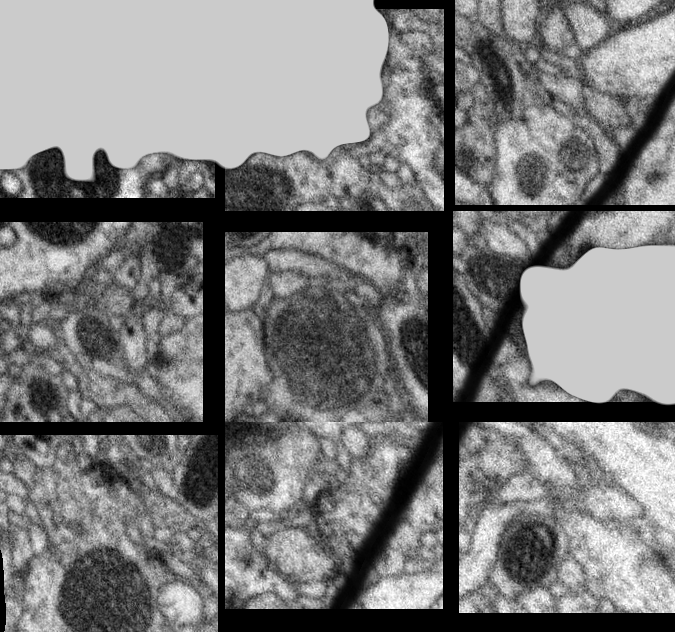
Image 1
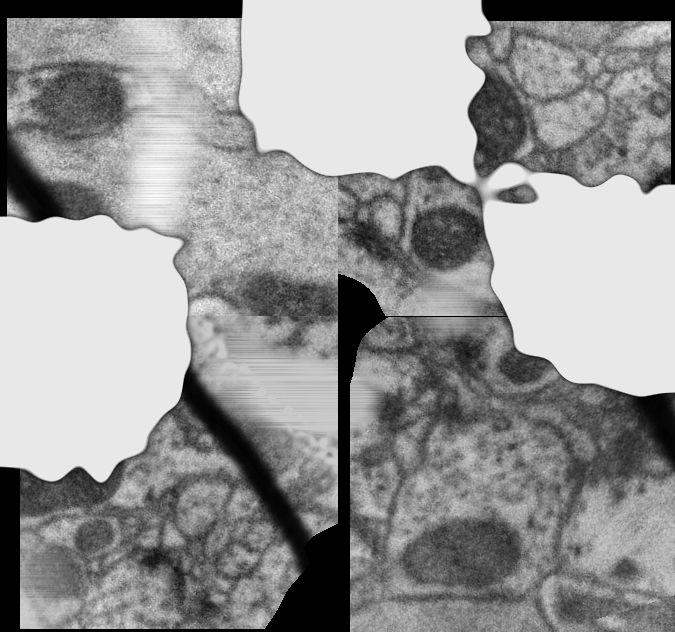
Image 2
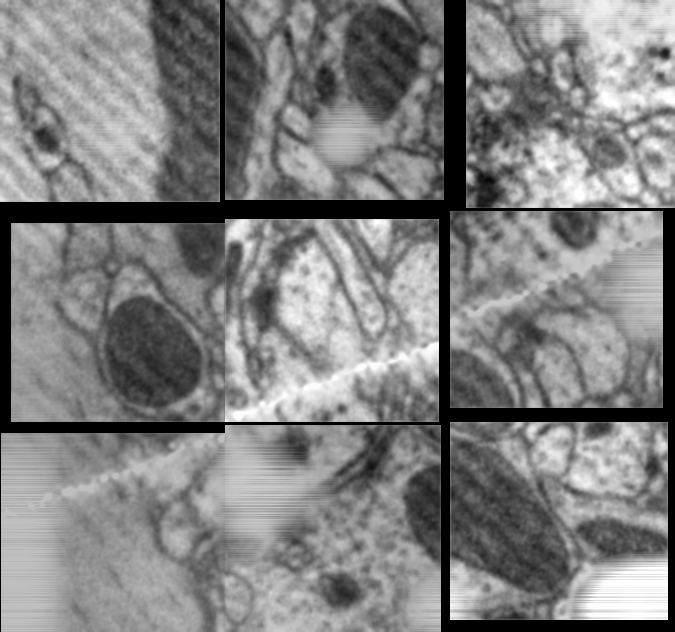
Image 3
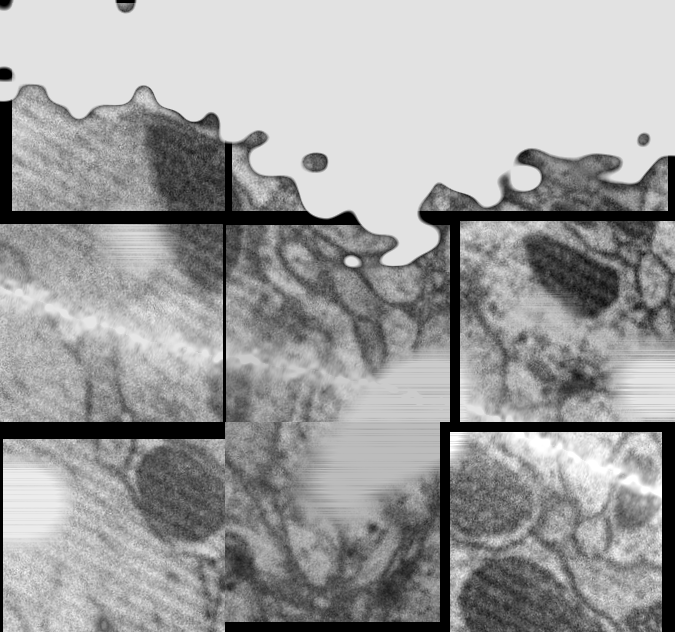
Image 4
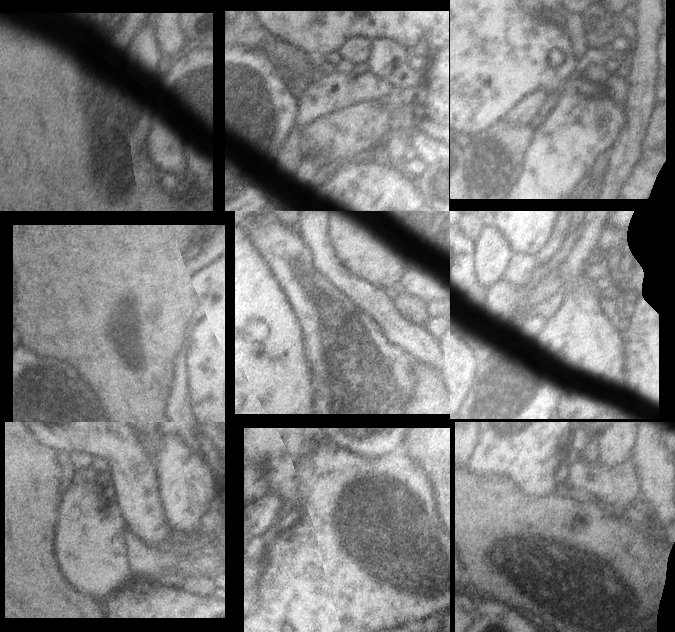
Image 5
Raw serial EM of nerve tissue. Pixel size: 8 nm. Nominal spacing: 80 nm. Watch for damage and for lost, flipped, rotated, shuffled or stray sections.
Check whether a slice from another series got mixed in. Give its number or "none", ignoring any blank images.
1

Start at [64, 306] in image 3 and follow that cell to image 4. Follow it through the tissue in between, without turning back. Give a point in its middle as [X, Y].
[117, 446]

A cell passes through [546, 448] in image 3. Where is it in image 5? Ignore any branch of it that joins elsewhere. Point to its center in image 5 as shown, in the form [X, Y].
[459, 445]

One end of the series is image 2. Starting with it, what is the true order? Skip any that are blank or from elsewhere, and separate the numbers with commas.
2, 5, 4, 3

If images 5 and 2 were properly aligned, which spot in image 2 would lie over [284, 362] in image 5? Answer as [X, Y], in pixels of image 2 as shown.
[647, 565]

